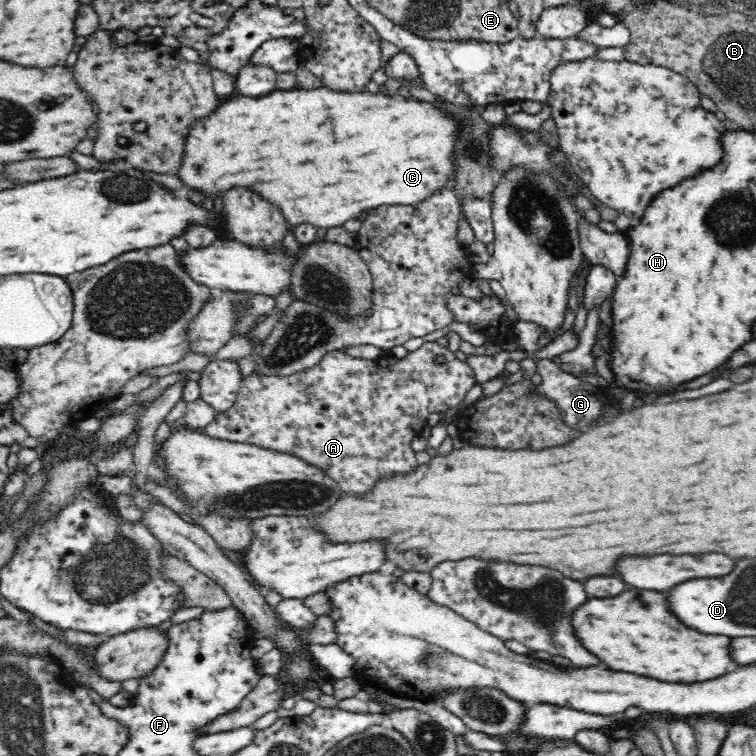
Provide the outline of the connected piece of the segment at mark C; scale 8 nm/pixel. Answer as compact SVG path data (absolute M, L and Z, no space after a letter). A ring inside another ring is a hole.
M316 88L316 90L292 89L290 91L275 90L262 98L250 99L244 96L234 96L222 101L218 108L215 108L210 116L194 120L194 124L186 132L186 142L184 142L184 160L182 168L178 168L178 178L192 190L204 192L208 198L222 196L230 188L250 188L258 192L262 198L272 202L274 206L280 208L284 214L286 222L292 226L300 224L312 224L317 228L332 228L332 226L342 226L346 220L355 218L361 212L375 210L382 205L394 204L416 204L428 198L432 192L436 192L442 186L448 187L448 178L454 176L454 162L452 162L452 152L454 152L454 142L456 134L460 130L460 121L454 115L448 115L444 111L426 102L416 102L416 100L406 100L402 96L382 96L382 94L370 94L370 92L356 92L356 94L344 94L344 92L332 92L328 88Z

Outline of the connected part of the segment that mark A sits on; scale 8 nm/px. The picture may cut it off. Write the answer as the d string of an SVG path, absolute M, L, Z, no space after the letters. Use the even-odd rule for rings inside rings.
M426 341L418 350L409 352L402 359L394 357L389 352L377 356L376 359L366 359L358 356L350 356L346 354L344 350L332 351L327 352L317 365L290 376L262 376L258 373L253 373L253 375L243 378L236 400L231 408L224 412L217 413L214 422L207 424L202 429L202 432L220 440L251 444L264 449L296 456L316 467L316 469L322 469L324 475L328 475L328 477L332 478L332 480L340 485L340 490L344 490L344 492L354 492L354 494L364 494L364 492L372 490L372 486L374 486L382 476L386 476L386 474L414 472L414 468L418 466L418 461L414 456L415 451L410 447L412 438L414 436L421 436L423 428L428 424L428 416L430 416L432 412L443 414L447 410L458 406L464 398L466 398L467 392L475 383L476 377L473 368L466 361L456 358L454 353L448 350L447 347L438 345L436 341Z

